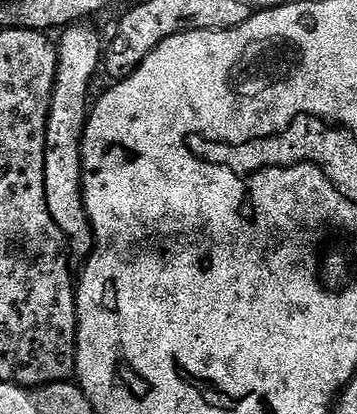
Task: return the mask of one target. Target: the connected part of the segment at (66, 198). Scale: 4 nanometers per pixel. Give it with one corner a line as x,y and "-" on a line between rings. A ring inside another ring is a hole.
90,22
72,24
69,28
61,29
59,36
62,37
57,37
58,65
56,82
52,90
52,102
48,110
46,149
44,150
44,194
48,202
48,214
52,214
52,222
56,222
56,226
62,228
62,232
66,235
69,255
75,261
78,259
78,262
85,261
86,257
94,251
94,228
90,224
90,215
86,213
82,197
82,139
86,129
88,101
91,99
90,84
100,72
104,40
103,37
98,37
98,32
92,25
93,23

